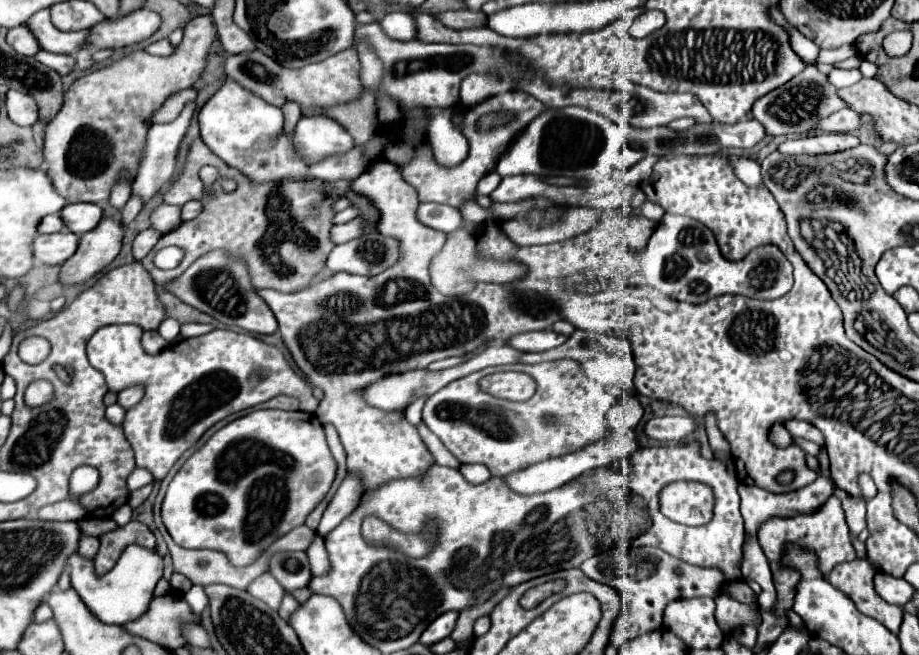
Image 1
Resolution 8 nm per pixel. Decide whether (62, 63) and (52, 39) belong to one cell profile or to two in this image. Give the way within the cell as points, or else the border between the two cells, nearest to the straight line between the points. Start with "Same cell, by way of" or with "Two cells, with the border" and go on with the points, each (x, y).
Two cells, with the border (40, 49), (48, 50), (50, 53), (74, 55)

